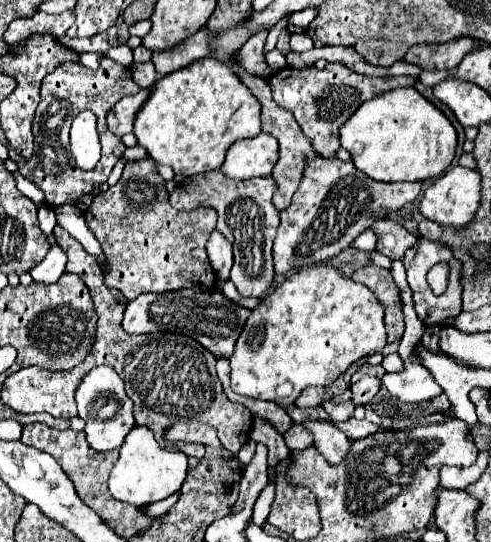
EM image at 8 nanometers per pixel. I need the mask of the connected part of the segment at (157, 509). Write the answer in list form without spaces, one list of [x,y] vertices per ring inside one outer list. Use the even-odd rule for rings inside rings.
[[[178,493],[176,495],[172,495],[172,497],[168,497],[168,499],[164,499],[164,501],[160,501],[160,503],[152,503],[152,505],[144,505],[144,513],[148,515],[148,517],[152,517],[152,519],[156,519],[156,517],[160,517],[160,515],[164,515],[174,503],[178,501]]]

